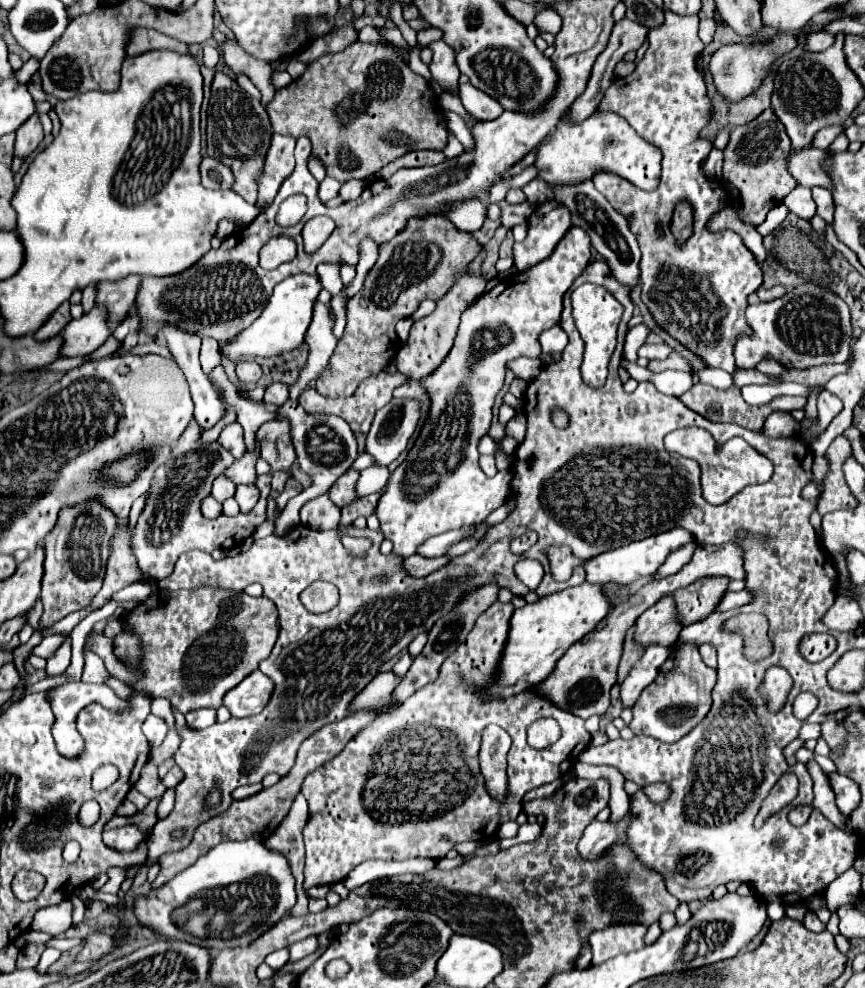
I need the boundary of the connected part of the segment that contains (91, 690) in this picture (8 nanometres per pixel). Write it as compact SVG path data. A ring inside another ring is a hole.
M66 682L62 686L56 686L54 690L48 692L50 696L50 704L52 704L52 710L54 710L54 716L56 716L56 722L52 726L52 736L54 742L56 742L56 748L62 756L66 758L78 758L82 756L82 748L84 748L84 740L80 738L78 730L76 730L76 716L78 712L92 704L92 702L98 702L102 706L106 706L106 710L110 712L124 712L128 708L128 702L118 698L112 688L108 688L106 684L84 684L84 682Z

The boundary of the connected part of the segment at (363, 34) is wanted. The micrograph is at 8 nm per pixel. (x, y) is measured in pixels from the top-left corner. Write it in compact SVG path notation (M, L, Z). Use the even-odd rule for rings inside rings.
M364 26L364 28L358 32L358 40L362 40L362 42L386 42L386 44L388 44L388 40L384 40L374 26Z

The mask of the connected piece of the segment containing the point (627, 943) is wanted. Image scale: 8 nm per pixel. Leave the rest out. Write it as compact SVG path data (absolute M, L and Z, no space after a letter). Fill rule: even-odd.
M616 924L594 932L590 936L590 944L594 948L594 964L602 964L618 954L644 948L644 936L646 926L642 924Z

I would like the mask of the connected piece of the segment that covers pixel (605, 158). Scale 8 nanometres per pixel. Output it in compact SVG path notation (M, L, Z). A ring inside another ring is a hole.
M594 112L580 124L572 124L564 114L564 118L558 122L556 130L548 134L548 138L550 140L540 146L534 162L540 172L538 178L522 188L526 200L532 206L554 198L552 184L578 184L590 180L596 170L614 172L642 190L652 190L658 186L662 160L660 148L654 148L654 144L638 136L636 130L614 112Z

